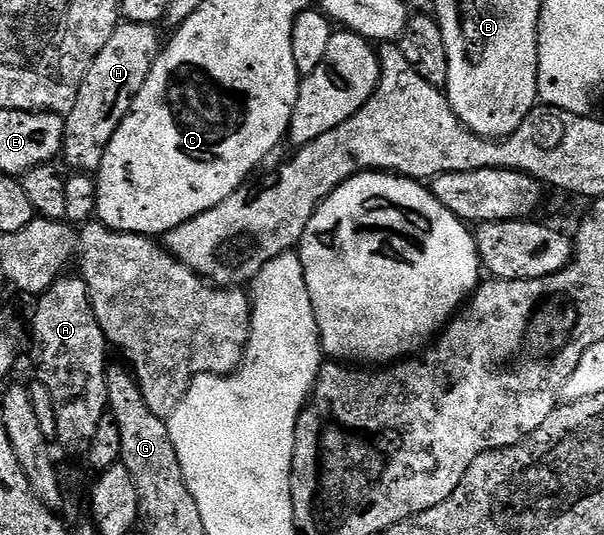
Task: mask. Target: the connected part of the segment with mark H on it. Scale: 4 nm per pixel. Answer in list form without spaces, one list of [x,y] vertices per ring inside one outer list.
[[[118,22],[115,33],[111,33],[107,45],[99,49],[95,61],[79,85],[77,100],[73,108],[64,116],[65,136],[61,146],[61,155],[73,173],[96,173],[103,165],[103,153],[115,137],[115,129],[127,117],[139,89],[147,81],[158,55],[163,50],[163,35],[151,23]]]

